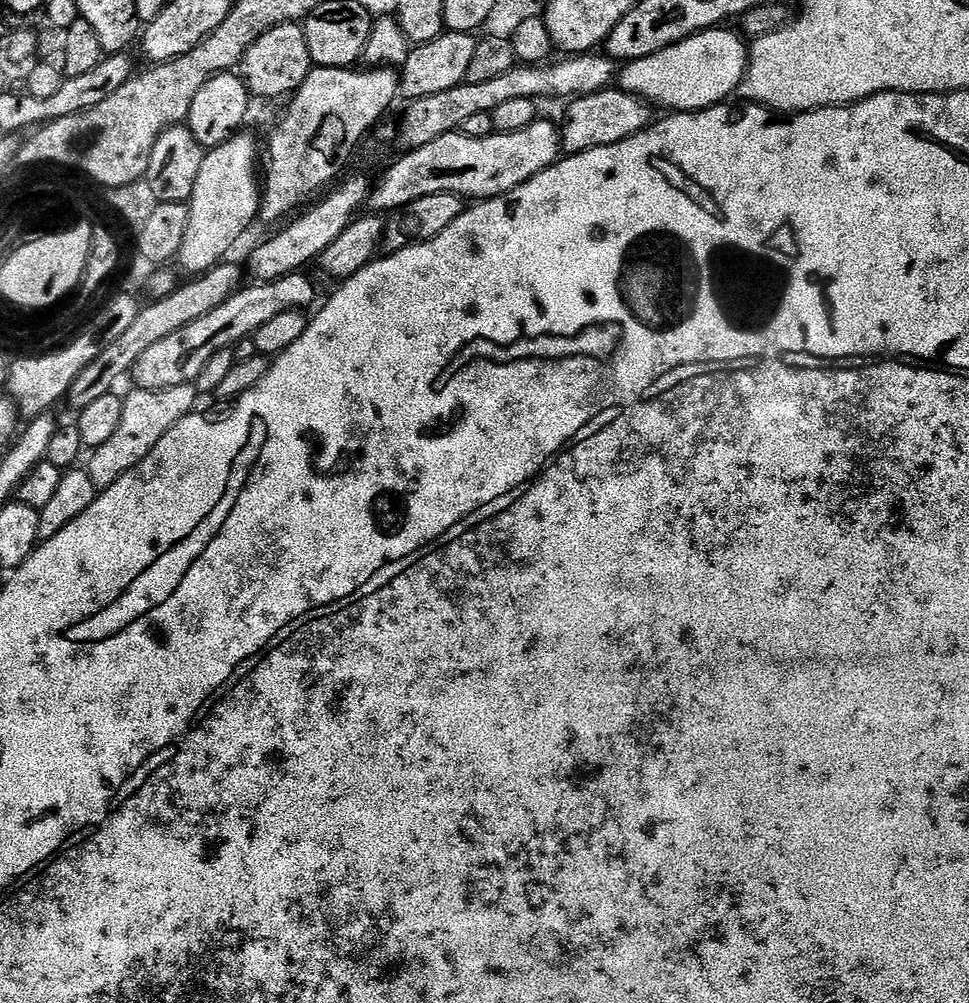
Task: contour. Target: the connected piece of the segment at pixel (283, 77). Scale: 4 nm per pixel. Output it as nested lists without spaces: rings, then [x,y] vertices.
[[[295,23],[271,28],[266,34],[262,34],[262,38],[258,38],[258,42],[254,42],[254,46],[246,50],[244,59],[238,65],[238,72],[253,97],[265,96],[272,100],[275,96],[287,97],[295,93],[312,73],[313,67],[304,29],[299,23]]]

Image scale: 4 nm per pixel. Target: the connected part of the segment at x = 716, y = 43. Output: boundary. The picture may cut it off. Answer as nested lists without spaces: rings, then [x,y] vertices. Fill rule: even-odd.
[[[728,26],[708,28],[705,32],[694,34],[674,46],[666,46],[666,50],[658,50],[658,54],[627,61],[618,72],[619,91],[628,92],[649,105],[657,104],[660,108],[668,108],[664,110],[672,114],[701,112],[704,108],[713,108],[716,104],[725,103],[731,97],[728,95],[739,89],[741,81],[744,80],[744,72],[748,69],[749,45],[739,31],[731,32],[730,29]]]

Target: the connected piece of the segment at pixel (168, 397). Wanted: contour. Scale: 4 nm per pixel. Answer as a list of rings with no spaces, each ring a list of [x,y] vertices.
[[[195,383],[174,386],[157,392],[136,388],[129,396],[125,395],[122,422],[118,422],[118,430],[114,430],[110,442],[94,449],[89,455],[92,457],[89,458],[88,464],[86,463],[86,470],[96,489],[109,488],[114,482],[118,482],[118,478],[122,478],[122,474],[126,474],[138,462],[142,462],[142,458],[146,458],[150,454],[150,450],[154,450],[154,446],[158,446],[160,439],[180,419],[195,409],[192,407],[196,404],[196,398],[198,399],[198,391]]]

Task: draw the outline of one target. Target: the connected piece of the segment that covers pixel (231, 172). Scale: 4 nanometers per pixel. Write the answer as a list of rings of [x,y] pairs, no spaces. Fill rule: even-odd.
[[[237,134],[211,149],[198,170],[188,209],[186,238],[182,238],[178,264],[188,274],[209,272],[240,240],[240,235],[257,219],[260,210],[261,181],[258,179],[258,144],[252,136]]]

